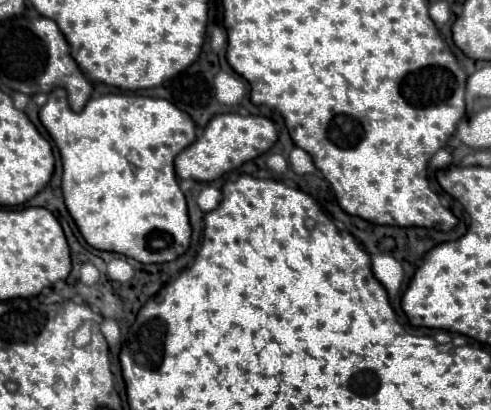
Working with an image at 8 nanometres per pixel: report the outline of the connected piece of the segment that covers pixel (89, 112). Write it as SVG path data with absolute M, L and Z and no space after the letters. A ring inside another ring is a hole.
M55 88L49 92L49 100L41 108L39 118L61 152L61 188L67 210L93 248L119 252L141 264L171 262L187 252L191 244L191 224L187 200L179 188L173 166L175 156L195 140L195 122L187 112L169 100L137 94L105 94L91 98L81 112L73 112L67 102L67 92Z

